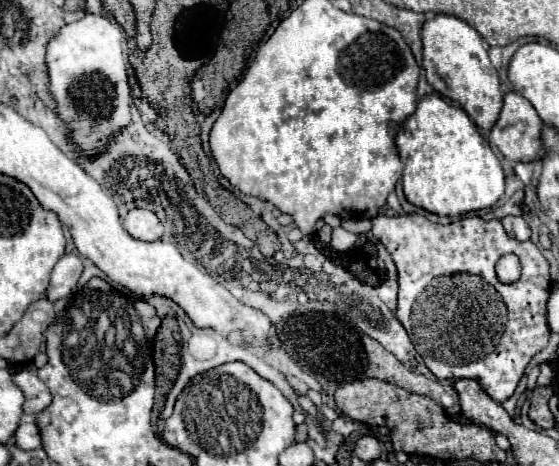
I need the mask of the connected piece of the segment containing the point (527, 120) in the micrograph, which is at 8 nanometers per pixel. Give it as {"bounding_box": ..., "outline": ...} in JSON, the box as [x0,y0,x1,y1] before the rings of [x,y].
{"bounding_box":[489,92,543,162],"outline":[[[507,92],[503,100],[505,100],[505,104],[503,104],[501,116],[489,132],[489,144],[493,148],[497,148],[511,162],[535,160],[537,154],[541,152],[541,128],[543,128],[541,118],[537,116],[531,102],[527,98],[523,98],[519,92]]]}

